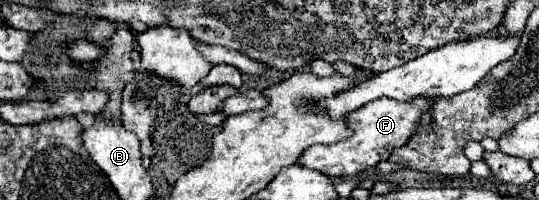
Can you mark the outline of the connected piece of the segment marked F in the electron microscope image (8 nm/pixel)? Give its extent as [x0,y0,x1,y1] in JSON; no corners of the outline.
[298,97,432,177]

